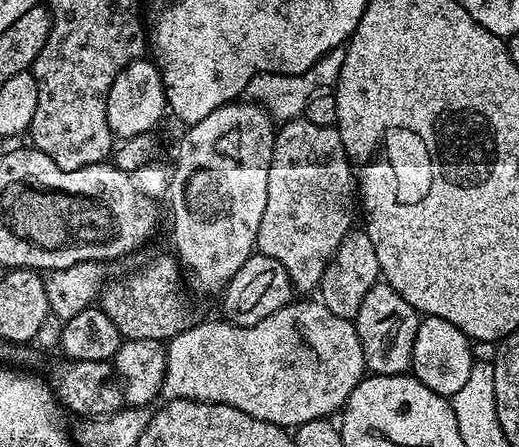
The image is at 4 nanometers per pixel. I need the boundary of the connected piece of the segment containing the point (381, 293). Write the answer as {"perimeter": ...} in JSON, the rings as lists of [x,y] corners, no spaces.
{"perimeter":[[[378,283],[366,291],[366,299],[362,299],[362,307],[358,307],[358,315],[354,324],[358,331],[358,339],[362,343],[364,368],[369,374],[378,377],[399,377],[407,374],[412,367],[414,355],[414,339],[418,335],[418,327],[422,320],[394,287],[387,283]]]}

